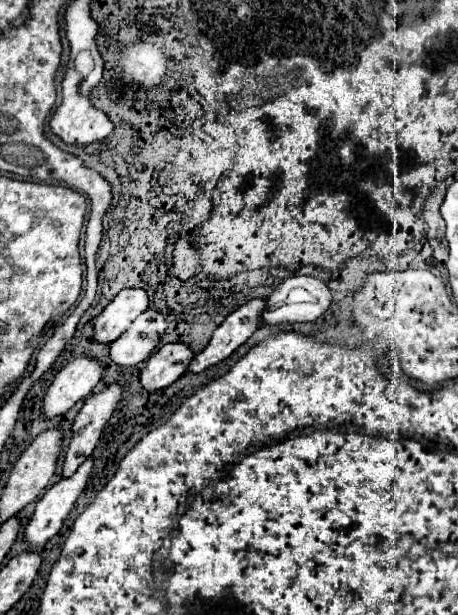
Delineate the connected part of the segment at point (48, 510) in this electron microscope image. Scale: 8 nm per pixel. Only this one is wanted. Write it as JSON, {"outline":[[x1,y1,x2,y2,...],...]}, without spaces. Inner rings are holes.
{"outline":[[90,456,70,478,62,478,38,500,34,516,22,534,30,548,42,546,44,542,48,542,52,536,56,536,60,532,78,494,84,490,86,482,88,482,92,464,94,462]]}

